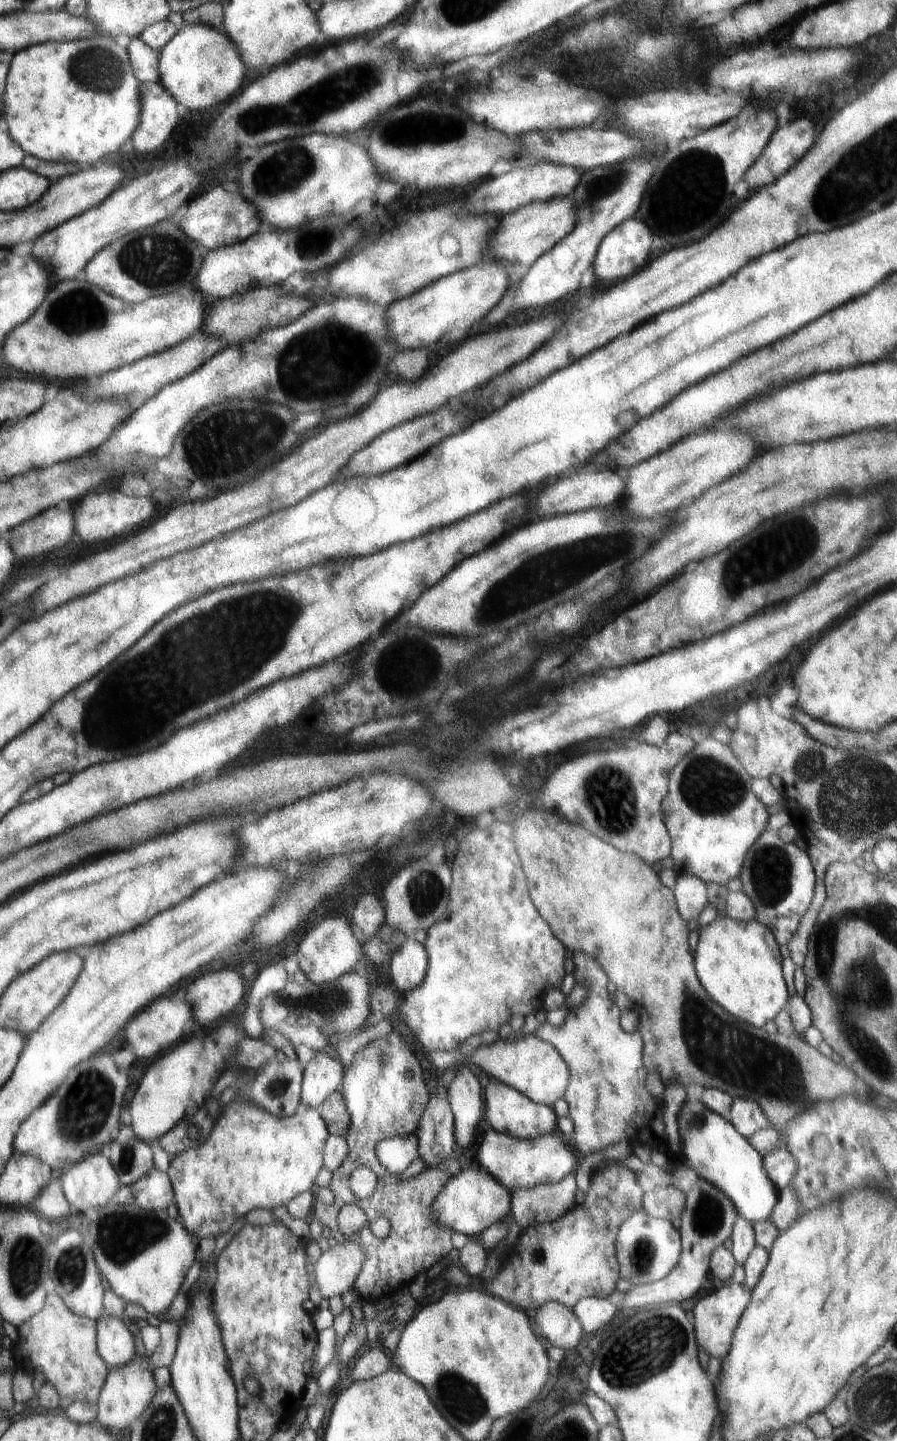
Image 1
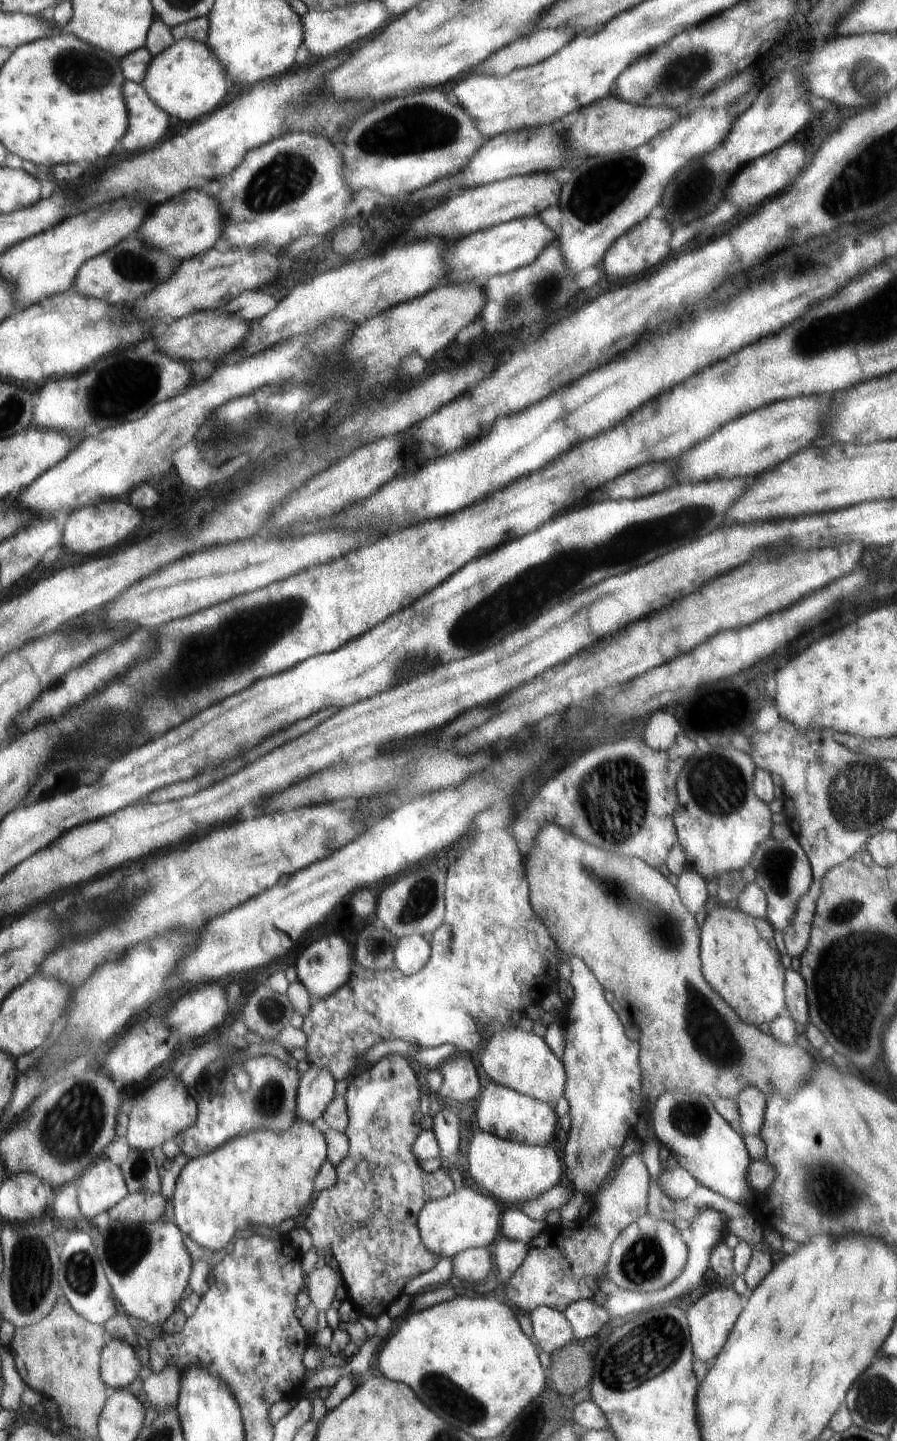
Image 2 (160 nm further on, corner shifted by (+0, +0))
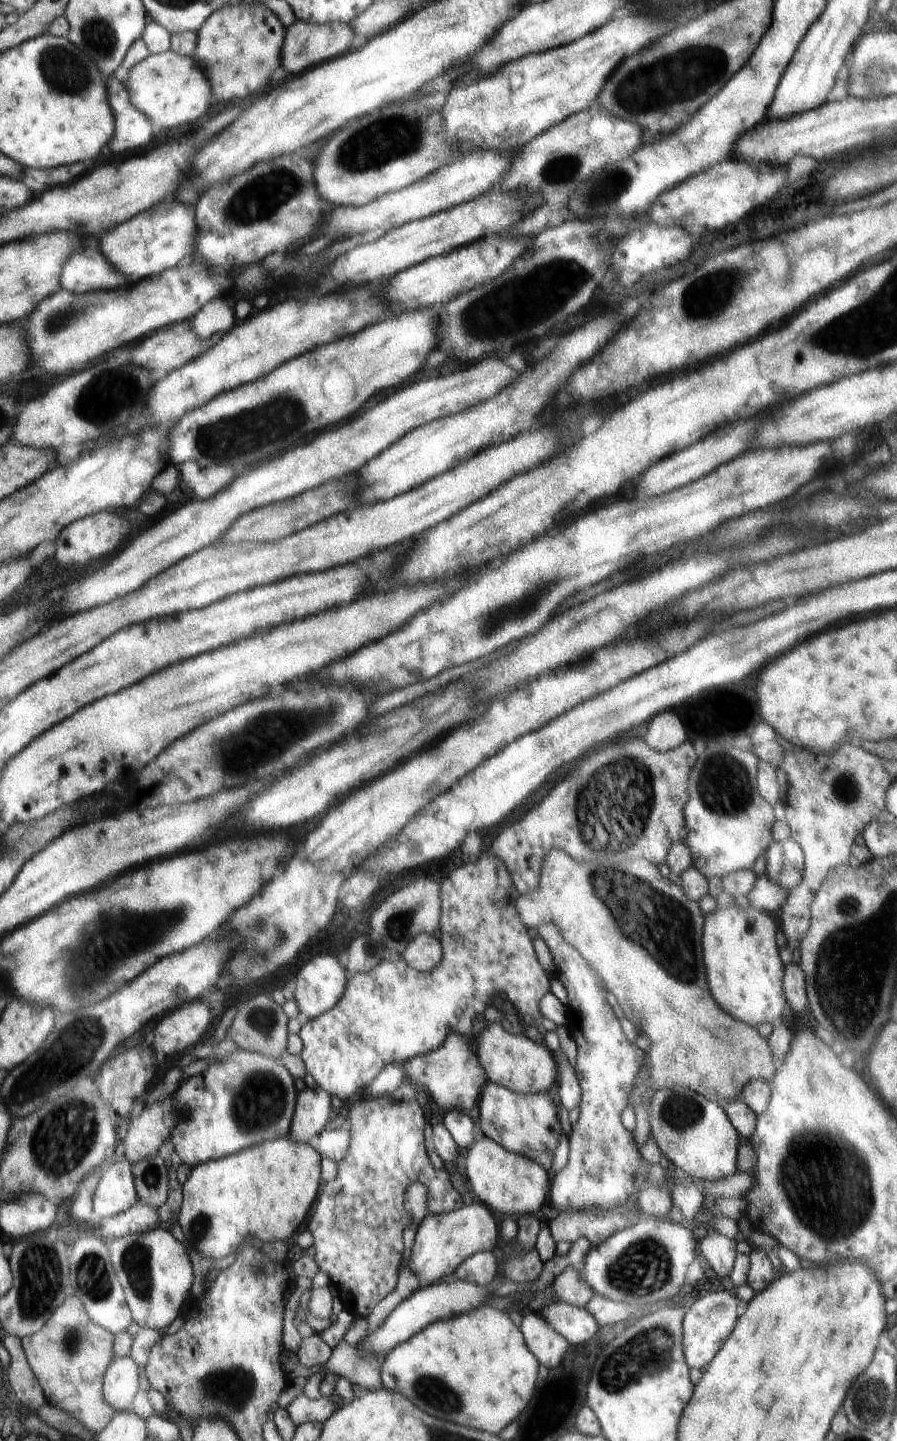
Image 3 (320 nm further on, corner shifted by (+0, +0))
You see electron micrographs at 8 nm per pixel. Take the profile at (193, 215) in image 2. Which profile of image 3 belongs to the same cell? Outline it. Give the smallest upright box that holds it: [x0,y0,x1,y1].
[102,200,198,282]

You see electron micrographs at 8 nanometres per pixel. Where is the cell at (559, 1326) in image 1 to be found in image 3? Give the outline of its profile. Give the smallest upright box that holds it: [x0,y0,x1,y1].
[522,1312,570,1368]

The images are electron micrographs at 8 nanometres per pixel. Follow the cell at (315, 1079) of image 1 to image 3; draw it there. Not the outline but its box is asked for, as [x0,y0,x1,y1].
[288,1086,332,1144]

